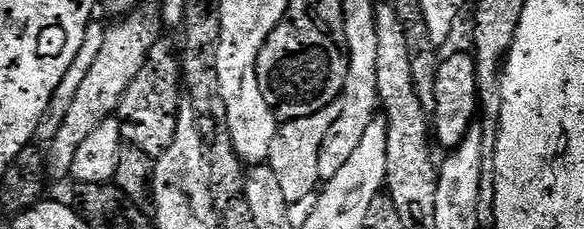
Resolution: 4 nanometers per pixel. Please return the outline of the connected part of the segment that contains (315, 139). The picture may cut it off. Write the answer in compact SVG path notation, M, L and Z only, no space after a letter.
M335 105L322 107L317 113L300 119L289 119L276 126L275 135L269 141L269 153L265 163L271 167L274 176L277 177L281 193L285 193L288 204L295 205L301 202L311 190L314 192L320 186L317 161L325 133L329 133L329 125L337 121L338 112L339 108Z

